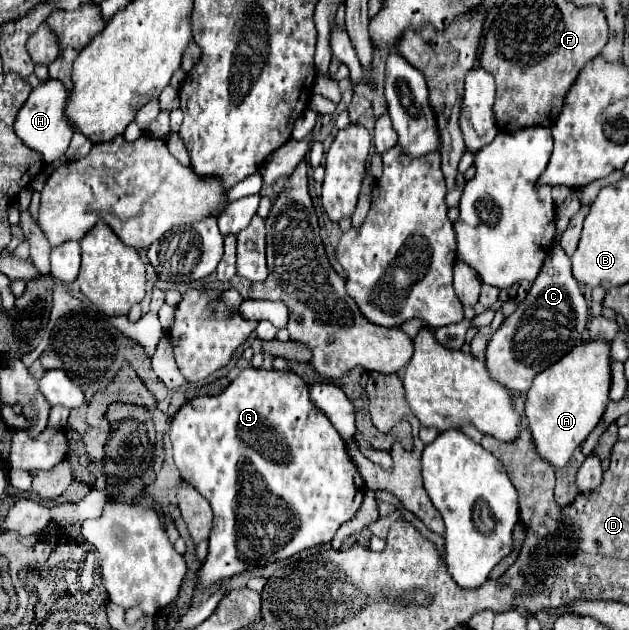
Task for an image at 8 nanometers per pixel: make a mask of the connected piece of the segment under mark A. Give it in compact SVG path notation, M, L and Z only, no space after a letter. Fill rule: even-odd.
M604 336L586 338L580 346L574 346L560 362L542 370L532 388L526 392L524 414L528 418L530 432L536 440L536 448L544 460L548 460L554 468L564 468L592 432L592 428L600 422L606 404L608 404L608 388L610 388L610 340Z

